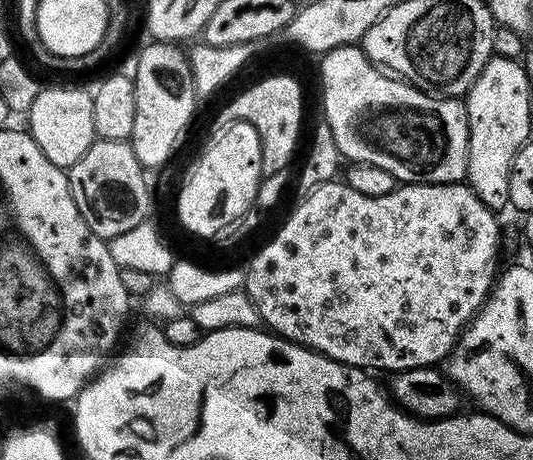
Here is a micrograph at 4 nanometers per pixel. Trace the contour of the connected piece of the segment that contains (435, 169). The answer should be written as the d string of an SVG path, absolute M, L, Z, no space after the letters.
M358 44L342 45L336 49L331 49L328 53L322 54L320 61L323 61L319 65L319 81L323 84L323 114L321 114L321 117L322 120L329 123L329 127L333 131L333 139L337 143L337 151L344 162L381 167L384 171L389 171L389 175L393 175L396 182L413 185L454 185L466 178L467 152L469 151L469 119L467 118L467 106L460 98L436 97L425 92L424 89L409 84L403 78L384 71L366 57Z

